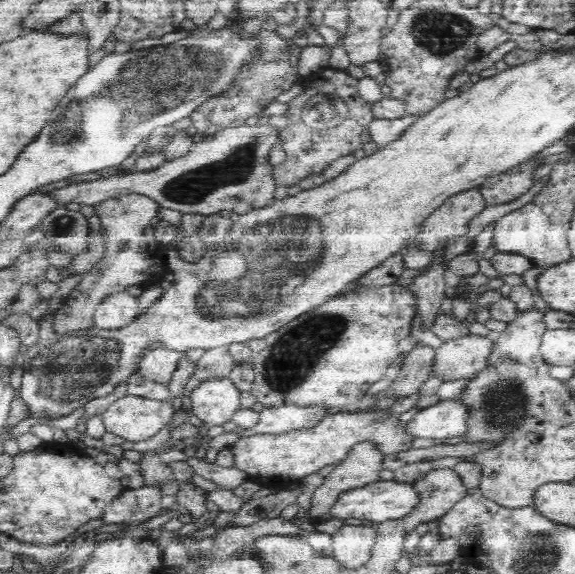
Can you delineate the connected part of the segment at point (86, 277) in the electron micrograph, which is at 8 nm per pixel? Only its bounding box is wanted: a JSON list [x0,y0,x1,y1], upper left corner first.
[54,192,163,332]

